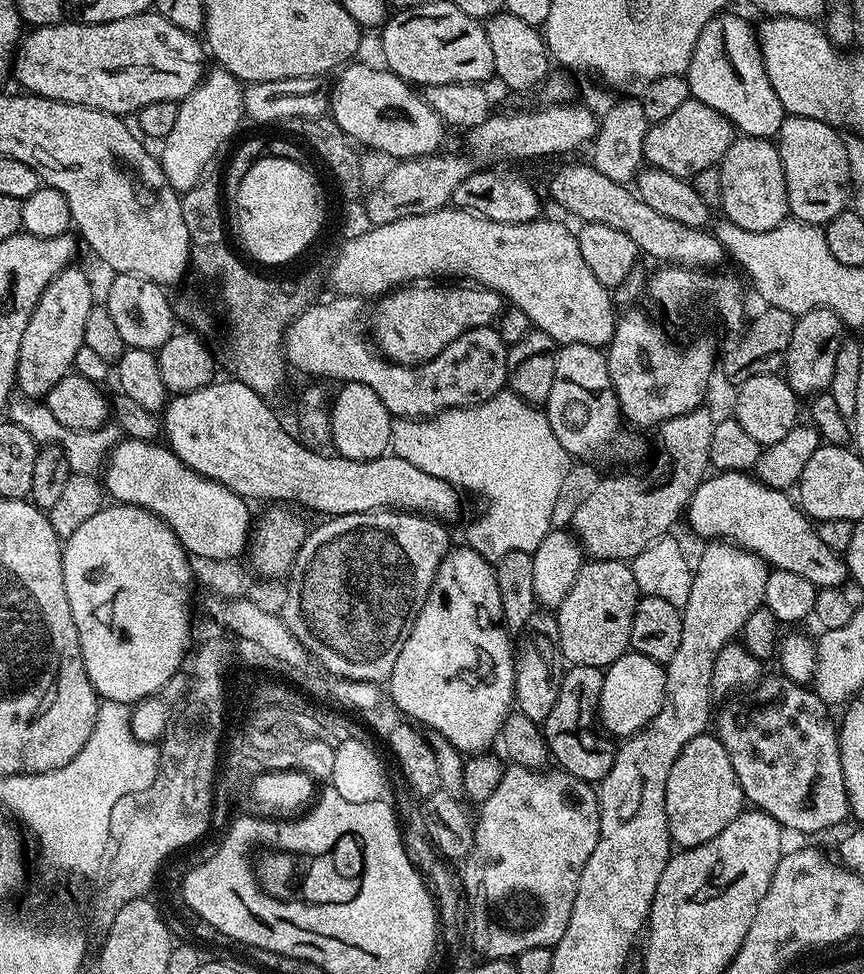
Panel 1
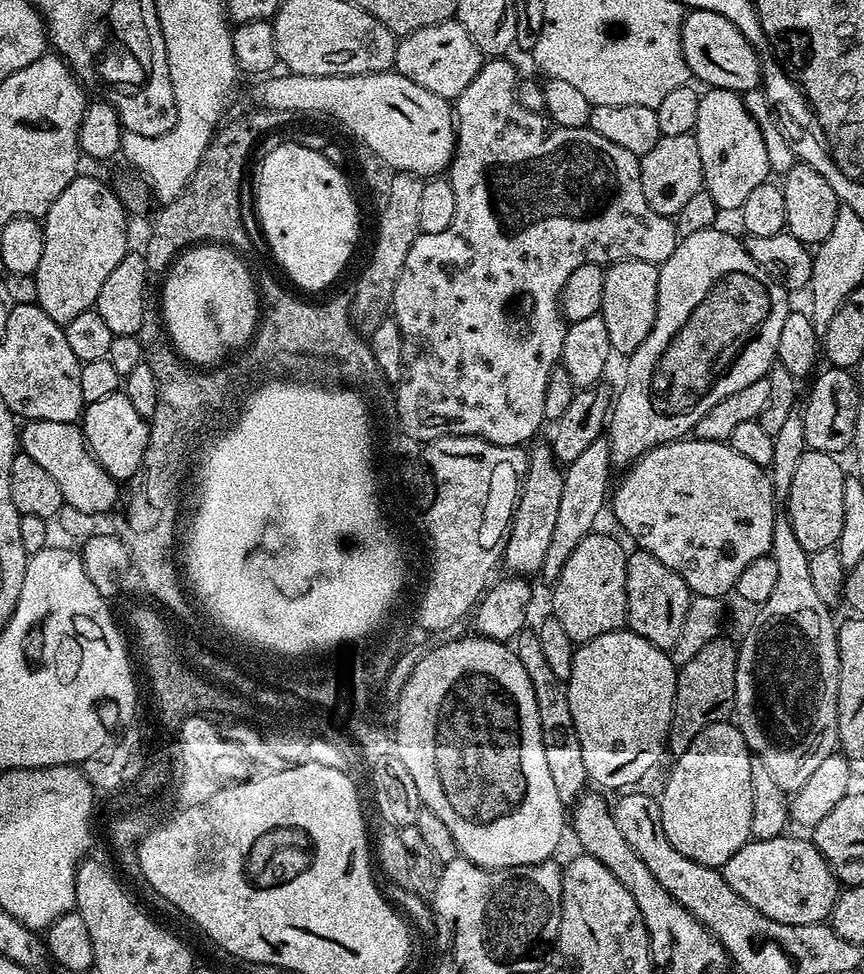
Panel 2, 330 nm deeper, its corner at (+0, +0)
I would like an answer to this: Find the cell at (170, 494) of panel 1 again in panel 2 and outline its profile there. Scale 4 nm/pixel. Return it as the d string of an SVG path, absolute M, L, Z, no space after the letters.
M29 420L19 429L18 444L27 456L34 458L34 462L50 474L50 478L54 478L54 482L58 482L65 504L86 514L111 512L117 507L116 499L120 496L116 489L119 488L118 481L88 451L88 443L79 423Z

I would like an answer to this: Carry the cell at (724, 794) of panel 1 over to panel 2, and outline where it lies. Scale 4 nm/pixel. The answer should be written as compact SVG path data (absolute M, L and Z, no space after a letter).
M732 722L707 724L698 738L690 742L686 754L675 757L676 765L658 795L658 819L674 850L708 868L719 869L750 840L750 766L753 759L748 744Z

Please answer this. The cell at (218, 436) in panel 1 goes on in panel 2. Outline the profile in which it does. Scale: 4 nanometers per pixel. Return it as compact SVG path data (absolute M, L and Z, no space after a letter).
M123 391L110 394L110 398L102 398L102 402L87 405L82 413L82 431L84 440L88 443L88 451L116 481L124 482L124 480L130 479L131 476L133 479L139 473L140 465L143 464L144 455L148 449L150 424L145 416L138 414L138 410L134 410L130 398L126 398Z

